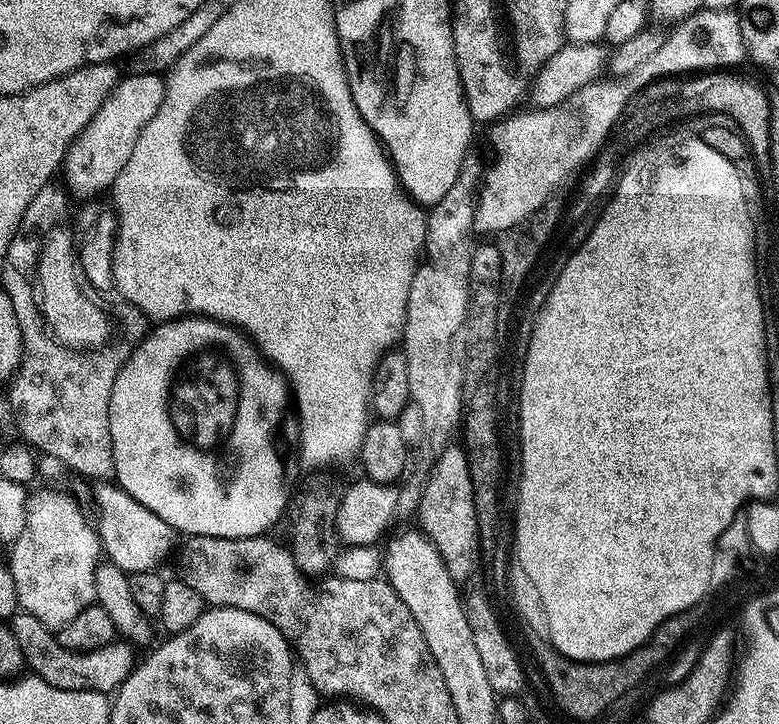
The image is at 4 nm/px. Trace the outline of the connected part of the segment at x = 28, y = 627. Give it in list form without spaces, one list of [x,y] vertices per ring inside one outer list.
[[[23,610],[12,617],[10,625],[13,636],[17,639],[21,653],[24,655],[24,664],[27,667],[32,667],[29,669],[38,678],[42,678],[58,690],[115,693],[120,684],[126,682],[126,678],[138,663],[137,649],[128,642],[113,642],[89,652],[66,650],[66,646],[62,646],[62,642],[58,642],[56,632],[53,629],[38,622],[38,618],[34,618],[34,614]]]

